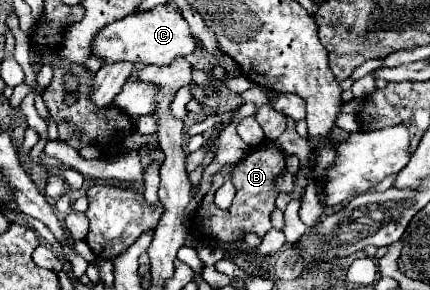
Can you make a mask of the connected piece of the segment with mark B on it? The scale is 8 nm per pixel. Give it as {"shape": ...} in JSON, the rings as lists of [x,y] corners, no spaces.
{"shape":[[[263,140],[263,144],[249,148],[247,156],[241,158],[233,170],[231,170],[231,182],[237,188],[235,200],[229,210],[219,210],[213,204],[215,190],[225,182],[223,174],[215,174],[211,182],[211,190],[201,196],[197,210],[191,218],[191,234],[199,242],[211,242],[211,244],[225,244],[225,242],[237,242],[243,240],[245,234],[253,232],[259,238],[263,238],[271,230],[271,210],[275,208],[275,198],[279,194],[277,188],[277,176],[285,170],[285,154],[273,140]]]}

